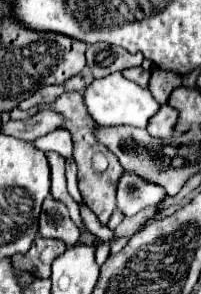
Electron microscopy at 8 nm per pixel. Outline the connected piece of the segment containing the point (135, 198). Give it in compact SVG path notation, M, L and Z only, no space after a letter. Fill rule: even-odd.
M122 173L118 181L118 209L124 213L124 217L134 217L146 207L158 205L166 197L164 189L160 185L152 185L150 181L144 181L142 177L136 177L136 173Z

